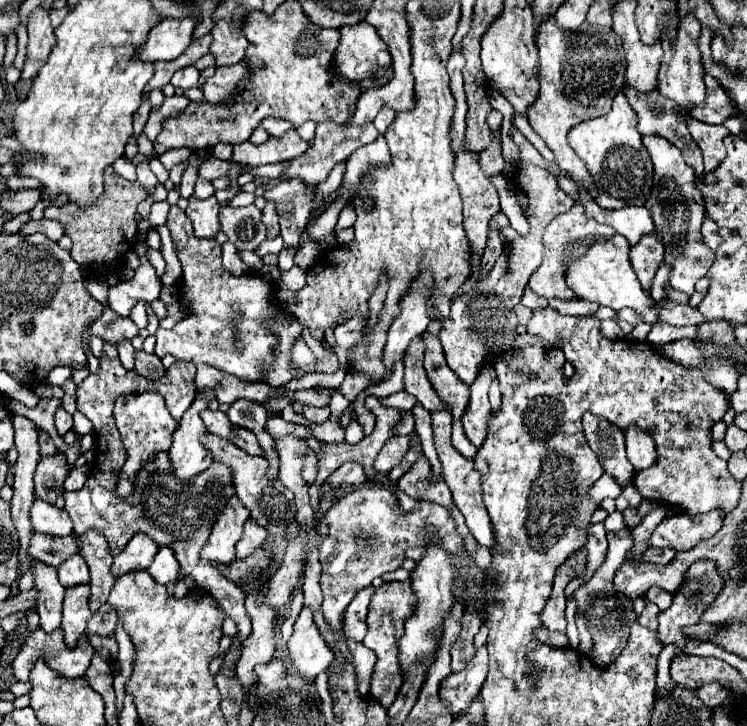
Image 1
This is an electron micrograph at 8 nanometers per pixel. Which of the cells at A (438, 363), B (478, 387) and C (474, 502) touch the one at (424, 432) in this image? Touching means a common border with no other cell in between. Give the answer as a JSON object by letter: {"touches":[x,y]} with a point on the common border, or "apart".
{"A":"apart","B":"apart","C":{"touches":[434,446]}}

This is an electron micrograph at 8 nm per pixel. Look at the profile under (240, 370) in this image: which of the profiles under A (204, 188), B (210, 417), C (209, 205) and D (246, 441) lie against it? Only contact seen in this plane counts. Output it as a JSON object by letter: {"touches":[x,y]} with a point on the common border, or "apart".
{"A":"apart","B":"apart","C":{"touches":[192,228]},"D":"apart"}

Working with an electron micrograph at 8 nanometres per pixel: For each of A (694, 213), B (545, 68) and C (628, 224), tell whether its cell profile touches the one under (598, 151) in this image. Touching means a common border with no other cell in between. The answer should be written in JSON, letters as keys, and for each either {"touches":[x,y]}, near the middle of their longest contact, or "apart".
{"A":{"touches":[652,167]},"B":{"touches":[577,152]},"C":{"touches":[615,208]}}

